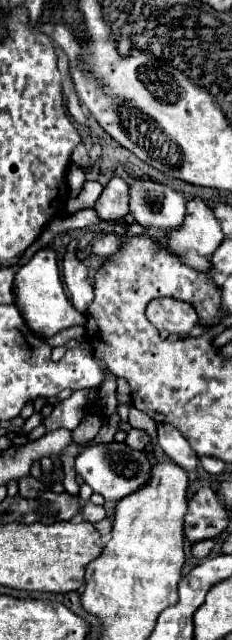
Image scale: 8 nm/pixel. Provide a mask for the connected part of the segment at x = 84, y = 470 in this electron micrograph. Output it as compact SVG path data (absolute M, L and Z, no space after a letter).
M86 443L74 461L74 469L82 479L100 493L106 501L118 501L128 493L136 491L150 477L150 463L142 451L130 449L126 443Z

